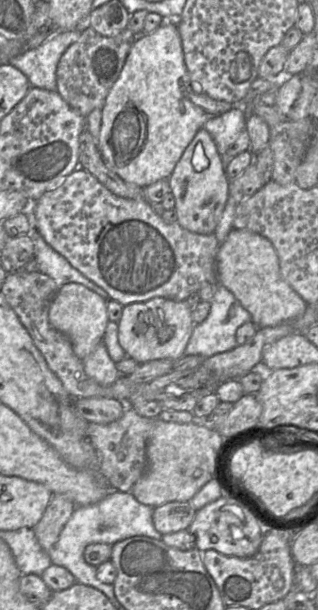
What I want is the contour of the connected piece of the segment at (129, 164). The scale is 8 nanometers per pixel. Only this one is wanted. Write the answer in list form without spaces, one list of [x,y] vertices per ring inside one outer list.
[[[165,21],[163,24],[157,28],[154,32],[151,33],[145,33],[138,35],[136,40],[134,41],[129,54],[126,58],[125,64],[123,66],[123,69],[112,86],[109,94],[107,95],[107,98],[105,100],[105,103],[102,107],[102,122],[101,122],[101,129],[100,134],[97,139],[97,146],[100,151],[100,154],[106,164],[106,166],[116,173],[120,178],[122,178],[124,181],[133,183],[135,185],[138,185],[142,188],[145,188],[161,179],[168,179],[170,175],[172,174],[177,162],[183,155],[185,149],[187,146],[191,143],[197,132],[205,125],[205,123],[214,117],[217,117],[219,115],[224,114],[225,112],[229,111],[235,106],[240,106],[245,109],[246,112],[246,121],[248,116],[253,113],[261,117],[263,120],[267,122],[267,124],[271,127],[276,126],[283,122],[285,119],[282,116],[282,114],[278,111],[278,109],[275,106],[266,106],[263,104],[260,100],[252,100],[248,101],[247,96],[243,100],[242,104],[231,104],[224,101],[218,101],[210,98],[209,96],[203,94],[203,93],[195,93],[193,91],[193,83],[191,84],[191,79],[188,73],[188,70],[186,68],[185,62],[184,62],[184,55],[183,55],[183,49],[182,49],[182,41],[180,32],[178,29],[178,26],[176,22],[173,21]]]

